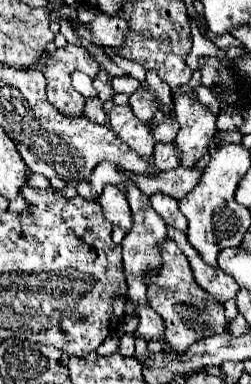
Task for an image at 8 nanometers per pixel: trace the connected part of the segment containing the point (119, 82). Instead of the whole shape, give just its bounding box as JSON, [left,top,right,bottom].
[112,77,140,95]

